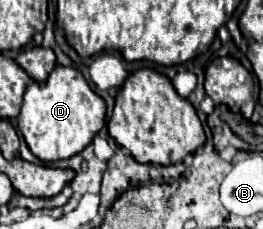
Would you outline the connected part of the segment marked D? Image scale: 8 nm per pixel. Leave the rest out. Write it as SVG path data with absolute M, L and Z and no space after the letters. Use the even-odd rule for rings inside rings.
M55 66L47 80L27 86L17 126L29 150L39 160L51 162L71 158L91 144L95 134L105 126L105 100L91 90L79 70Z

